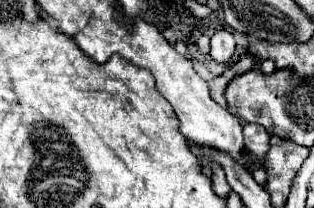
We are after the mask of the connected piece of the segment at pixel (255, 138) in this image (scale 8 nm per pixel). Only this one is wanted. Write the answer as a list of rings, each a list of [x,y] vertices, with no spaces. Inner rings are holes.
[[[245,125],[243,127],[243,135],[245,135],[245,147],[259,155],[259,161],[263,161],[267,149],[271,147],[271,135],[267,133],[265,127],[259,127],[259,125]]]

